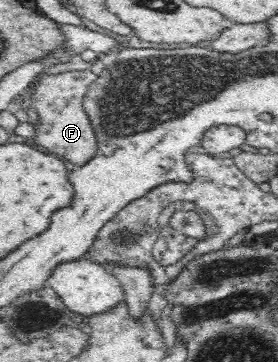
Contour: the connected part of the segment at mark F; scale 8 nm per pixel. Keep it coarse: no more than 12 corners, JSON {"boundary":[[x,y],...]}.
{"boundary":[[91,70],[43,74],[36,142],[74,164],[98,150],[84,96]]}

